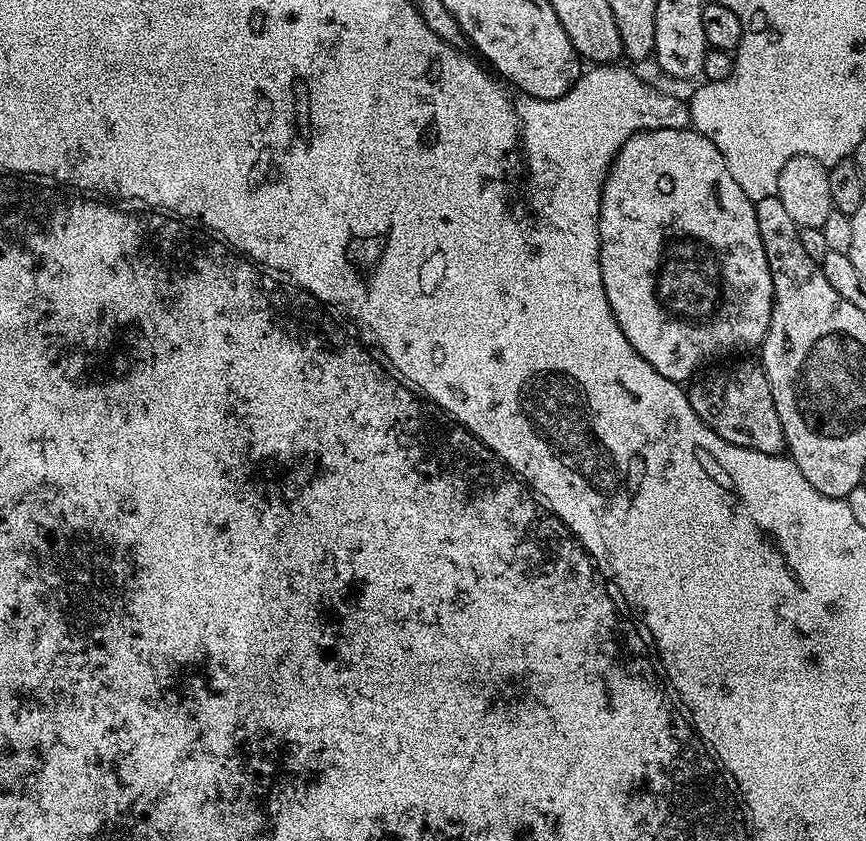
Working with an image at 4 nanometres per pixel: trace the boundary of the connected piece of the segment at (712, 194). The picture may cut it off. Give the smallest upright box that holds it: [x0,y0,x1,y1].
[600,128,772,382]

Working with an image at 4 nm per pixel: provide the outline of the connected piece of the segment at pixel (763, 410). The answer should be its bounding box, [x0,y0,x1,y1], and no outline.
[687,360,785,456]

